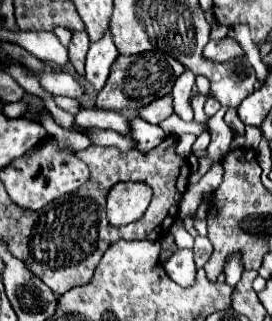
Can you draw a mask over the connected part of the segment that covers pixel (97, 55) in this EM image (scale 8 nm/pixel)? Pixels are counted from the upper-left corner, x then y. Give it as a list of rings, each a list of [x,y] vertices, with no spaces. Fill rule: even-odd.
[[[107,33],[107,37],[103,37],[103,41],[91,43],[83,79],[89,81],[95,87],[95,91],[101,91],[109,77],[109,69],[117,57],[119,57],[119,51],[115,49],[111,35]]]

